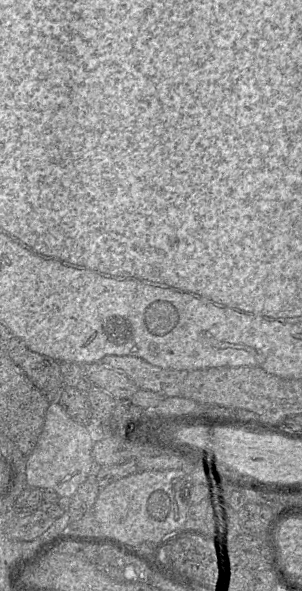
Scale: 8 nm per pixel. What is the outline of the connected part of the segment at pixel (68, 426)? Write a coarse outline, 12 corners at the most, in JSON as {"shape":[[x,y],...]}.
{"shape":[[51,401],[28,488],[72,498],[95,470],[97,427]]}

